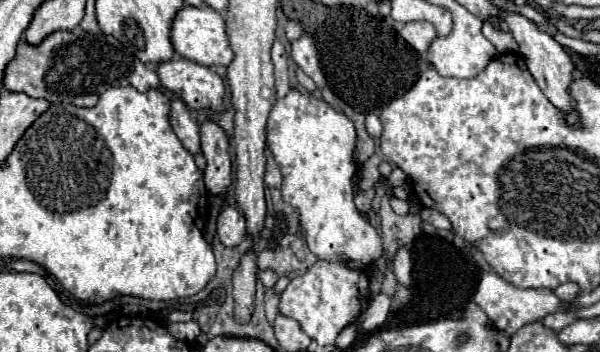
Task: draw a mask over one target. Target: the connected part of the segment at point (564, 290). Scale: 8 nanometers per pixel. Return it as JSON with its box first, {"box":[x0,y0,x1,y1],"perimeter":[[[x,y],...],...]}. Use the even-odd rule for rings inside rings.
{"box":[554,282,578,304],"perimeter":[[[574,282],[560,284],[560,286],[554,290],[554,294],[556,294],[564,304],[568,304],[568,302],[576,300],[576,296],[578,296],[578,284],[574,284]]]}

